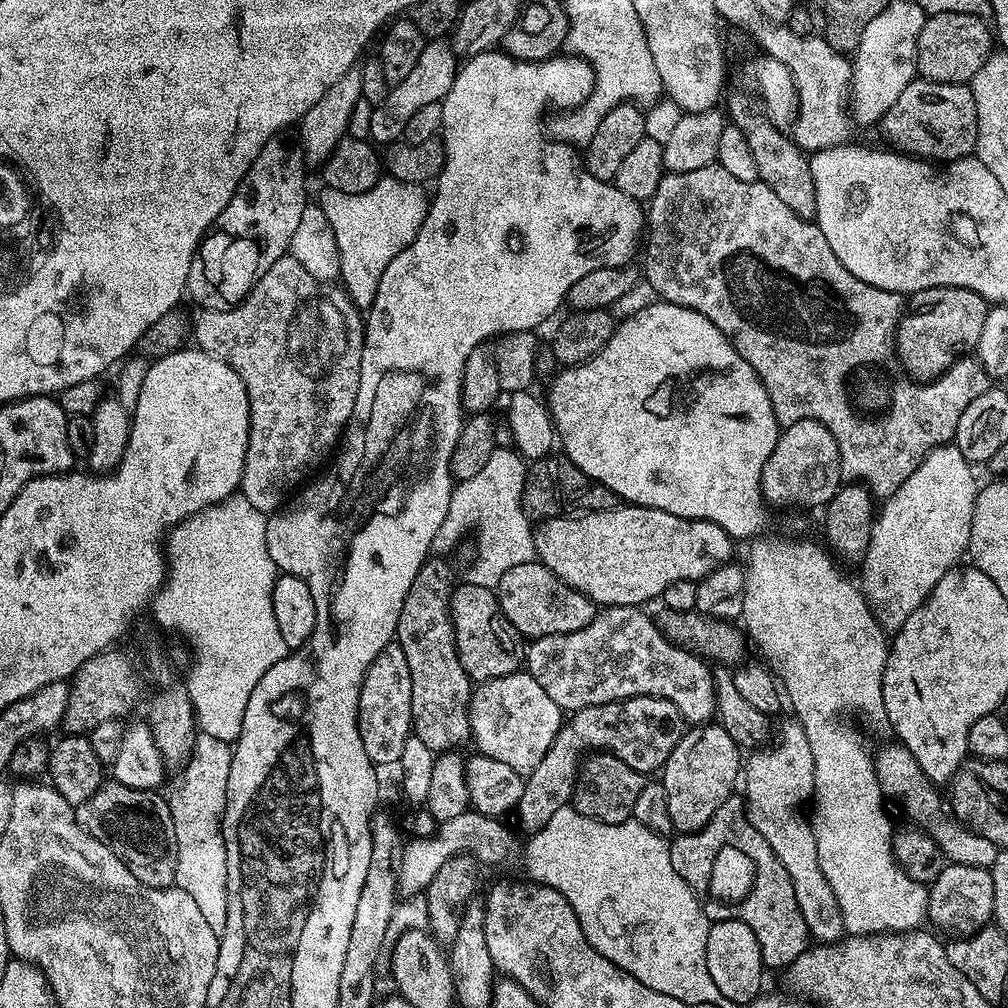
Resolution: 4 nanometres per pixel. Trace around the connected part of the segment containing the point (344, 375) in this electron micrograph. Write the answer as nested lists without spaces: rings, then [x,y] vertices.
[[[286,254],[282,258],[278,258],[278,262],[274,262],[274,266],[270,266],[270,270],[266,270],[266,274],[262,274],[262,278],[249,292],[248,297],[235,308],[226,310],[206,308],[197,311],[196,321],[193,324],[191,321],[190,324],[191,335],[192,332],[196,335],[195,347],[199,348],[201,352],[209,352],[214,358],[226,362],[226,366],[230,366],[234,370],[234,374],[238,374],[238,378],[242,378],[242,386],[246,386],[246,394],[250,402],[250,438],[246,446],[244,476],[240,479],[239,491],[244,499],[250,502],[250,506],[254,506],[265,514],[277,511],[313,475],[311,472],[320,463],[323,465],[333,455],[334,449],[341,443],[344,429],[348,427],[348,419],[352,417],[354,402],[358,398],[362,346],[364,345],[364,320],[358,309],[352,305],[352,299],[348,297],[347,292],[337,291],[335,304],[330,297],[324,296],[324,292],[320,288],[323,288],[321,281],[312,277],[310,272],[293,256]]]

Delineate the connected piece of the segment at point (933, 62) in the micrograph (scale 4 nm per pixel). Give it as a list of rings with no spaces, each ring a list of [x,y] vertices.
[[[933,12],[925,19],[922,34],[918,34],[916,71],[921,80],[939,84],[968,84],[974,74],[982,70],[993,51],[993,29],[981,17],[957,12]]]

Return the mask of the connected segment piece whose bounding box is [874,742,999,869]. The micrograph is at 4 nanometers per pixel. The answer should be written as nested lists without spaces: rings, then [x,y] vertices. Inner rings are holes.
[[[899,742],[891,743],[886,745],[881,752],[877,751],[874,756],[881,792],[889,801],[897,800],[904,807],[905,814],[912,819],[911,823],[934,838],[947,863],[991,869],[999,852],[997,845],[990,842],[988,838],[983,838],[978,833],[969,830],[963,822],[949,815],[945,801],[943,804],[932,793],[933,785],[925,781],[922,766],[918,766],[914,754],[910,754],[910,750],[906,750]]]

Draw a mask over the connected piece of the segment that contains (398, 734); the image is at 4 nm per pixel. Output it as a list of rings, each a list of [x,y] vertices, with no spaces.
[[[395,642],[384,647],[382,654],[374,658],[370,670],[366,670],[366,678],[360,687],[358,702],[358,718],[356,719],[362,734],[362,746],[366,754],[377,766],[395,765],[400,759],[406,740],[412,732],[412,687],[410,686],[410,665],[406,663],[406,654],[402,654],[402,646]]]

